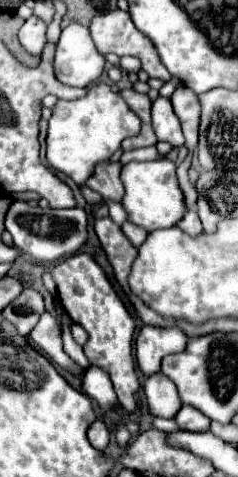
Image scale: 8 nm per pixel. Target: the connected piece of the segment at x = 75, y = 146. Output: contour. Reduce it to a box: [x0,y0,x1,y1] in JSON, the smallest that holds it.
[46,83,140,185]

